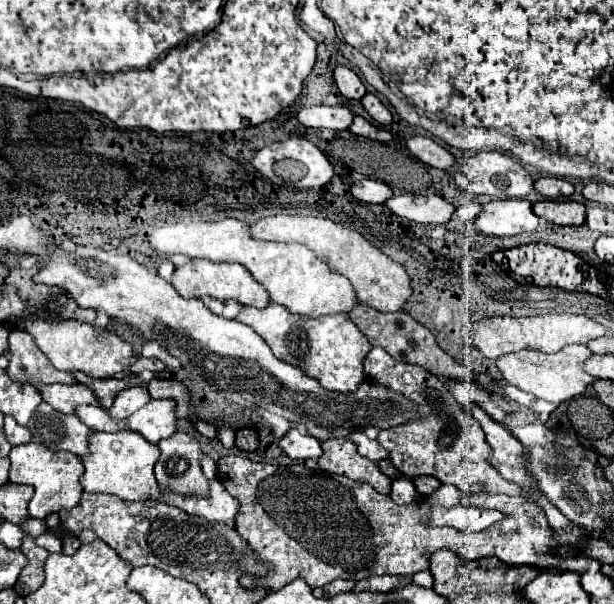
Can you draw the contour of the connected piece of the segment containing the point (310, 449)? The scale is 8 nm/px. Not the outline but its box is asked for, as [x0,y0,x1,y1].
[279,429,321,459]

